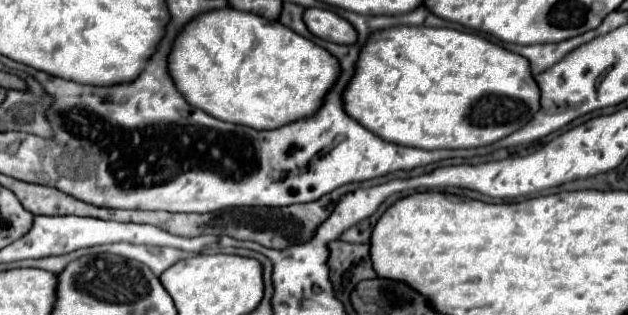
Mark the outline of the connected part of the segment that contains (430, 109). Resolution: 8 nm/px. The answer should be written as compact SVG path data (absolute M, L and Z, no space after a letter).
M390 27L386 31L374 33L368 43L362 47L360 57L358 57L358 71L352 79L352 83L344 91L344 109L350 113L358 123L362 123L368 131L374 135L398 143L398 145L408 145L408 147L418 147L418 149L474 149L474 147L486 147L492 145L506 135L512 135L514 131L522 129L540 109L540 87L530 75L530 63L522 59L522 55L516 55L496 43L486 41L480 35L474 33L460 33L456 29L438 29L438 27Z

